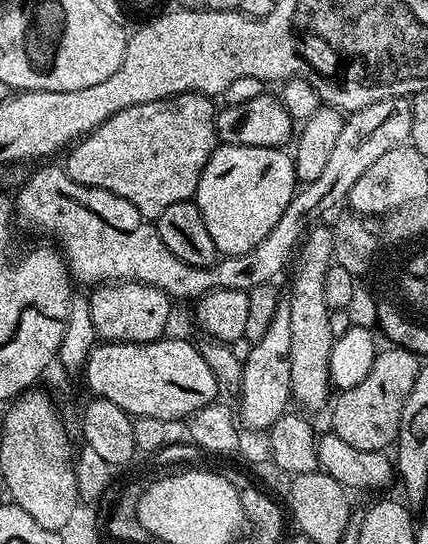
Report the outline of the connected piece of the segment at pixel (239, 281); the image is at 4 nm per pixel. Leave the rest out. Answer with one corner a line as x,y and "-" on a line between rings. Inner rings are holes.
393,96
392,98
384,98
380,102
372,102
372,106
364,106
364,110
353,113
342,125
340,138
336,141
336,150
332,150
331,156
328,157
328,166
324,166
324,174
320,174
318,180
307,183
305,185
306,192
299,191
295,195
290,205
286,207
286,212
280,218
280,222
276,222
276,226
268,234
268,238
264,238
264,242
260,242
260,246
256,246
248,254
222,256
217,264
212,264
209,268
194,268
190,264
185,264
180,258
176,258
176,254
172,254
172,250
168,250
168,246
164,246
158,229
153,223
138,222
142,224
128,229
127,232
122,228
117,228
114,224
109,224
94,209
93,204
87,200
92,190
88,186
73,180
66,173
65,167
62,166
40,169
19,190
18,200
16,196
16,216
19,221
26,220
28,227
39,228
42,232
50,232
57,224
62,224
60,251
66,261
66,267
71,277
77,283
79,280
82,284
90,284
89,286
101,286
107,282
130,282
135,280
144,284
155,285
171,298
179,296
180,299
191,300
191,302
197,301
205,296
207,292
217,288
250,293
256,286
264,286
277,281
276,278
285,270
286,263
289,260
291,263
292,257
295,255
296,249
304,236
302,223
305,222
306,216
312,215
321,206
322,200
338,200
341,196
342,199
349,197
352,186
361,178
364,170
368,170
368,166
372,166
372,162
376,162
376,158
381,158
382,155
388,154
388,150
403,147
409,141
410,131
412,130
412,110
410,106
411,101
407,97

